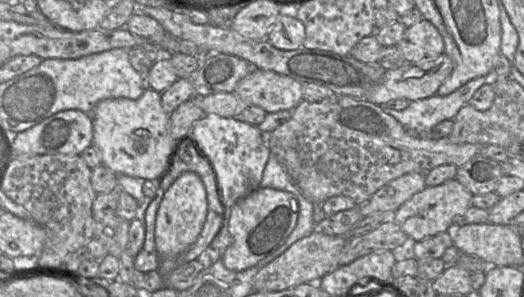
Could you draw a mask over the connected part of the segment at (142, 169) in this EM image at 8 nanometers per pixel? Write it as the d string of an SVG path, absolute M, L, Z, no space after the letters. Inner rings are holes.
M149 88L136 100L102 100L90 116L93 122L93 145L101 152L102 163L117 175L155 181L175 142L169 132L169 114L163 109L161 93Z

